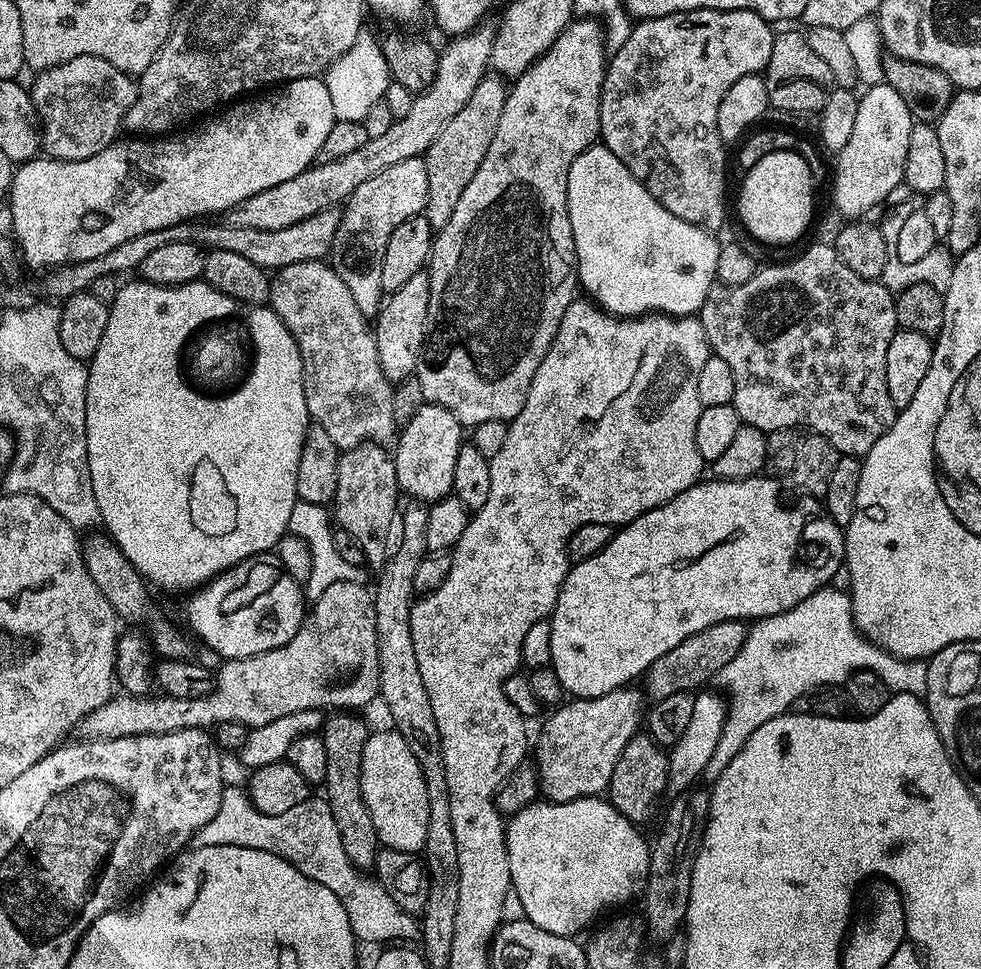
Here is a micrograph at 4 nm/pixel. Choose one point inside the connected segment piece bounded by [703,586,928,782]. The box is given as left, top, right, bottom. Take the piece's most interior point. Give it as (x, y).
(815, 644)

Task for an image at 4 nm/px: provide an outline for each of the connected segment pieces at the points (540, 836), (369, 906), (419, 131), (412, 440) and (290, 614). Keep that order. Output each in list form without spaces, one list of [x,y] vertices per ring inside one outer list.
[[[587,796],[585,799],[574,799],[566,803],[554,804],[551,802],[533,802],[528,807],[521,809],[510,816],[504,833],[506,834],[506,854],[510,858],[510,878],[512,879],[512,891],[518,894],[518,902],[522,902],[524,919],[534,922],[534,926],[542,926],[542,930],[550,930],[550,934],[575,937],[588,924],[592,923],[606,910],[618,906],[634,896],[639,897],[648,881],[649,854],[651,847],[640,834],[641,829],[632,821],[625,818],[621,812],[613,807],[611,801],[603,797]]]
[[[225,787],[218,814],[214,814],[214,818],[210,818],[206,826],[193,832],[191,847],[246,846],[278,854],[278,858],[290,862],[295,868],[302,870],[302,874],[314,878],[314,882],[322,882],[326,890],[334,893],[346,909],[346,918],[350,918],[352,935],[361,945],[384,946],[389,942],[412,942],[415,936],[417,939],[421,935],[420,920],[413,913],[402,910],[402,906],[398,906],[398,902],[394,902],[394,898],[386,894],[379,880],[355,868],[348,861],[327,799],[316,799],[309,798],[302,802],[302,806],[286,810],[286,814],[262,814],[252,805],[243,787]]]
[[[477,26],[463,36],[451,37],[448,45],[439,49],[440,61],[434,82],[430,82],[428,89],[413,95],[410,114],[401,120],[393,119],[390,130],[386,130],[382,138],[367,140],[364,147],[343,158],[334,158],[334,162],[317,162],[302,174],[294,174],[287,182],[278,182],[278,186],[270,186],[270,190],[246,198],[246,202],[226,213],[227,224],[246,226],[246,230],[283,230],[286,226],[294,226],[294,222],[302,222],[302,218],[343,205],[362,182],[374,178],[374,174],[382,174],[386,166],[398,166],[398,162],[406,162],[406,158],[423,157],[430,142],[434,142],[446,122],[466,106],[470,94],[474,94],[478,82],[482,82],[489,71],[493,29],[484,27]]]
[[[425,402],[418,414],[414,414],[414,418],[410,418],[410,422],[399,429],[398,439],[395,441],[396,477],[401,493],[405,497],[425,502],[453,495],[454,465],[460,445],[465,440],[465,429],[458,422],[458,418],[450,414],[450,410]]]
[[[261,552],[228,568],[187,597],[188,624],[205,649],[224,660],[241,660],[286,646],[306,615],[302,586],[284,571],[279,555]]]

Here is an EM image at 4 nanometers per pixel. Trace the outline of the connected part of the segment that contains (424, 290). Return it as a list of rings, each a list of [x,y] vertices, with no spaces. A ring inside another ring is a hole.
[[[427,271],[414,274],[406,283],[394,290],[383,301],[382,307],[374,317],[374,331],[378,346],[378,362],[382,366],[382,374],[393,382],[411,380],[415,377],[416,367],[420,361],[420,351],[424,349],[424,338],[428,334],[428,311],[430,310],[430,278]]]

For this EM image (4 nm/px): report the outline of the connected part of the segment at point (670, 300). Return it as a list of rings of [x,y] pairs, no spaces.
[[[603,143],[593,144],[582,154],[578,154],[578,158],[574,158],[574,166],[570,166],[570,174],[568,175],[568,213],[570,214],[570,230],[574,234],[576,274],[579,287],[583,291],[585,288],[589,292],[585,293],[595,303],[599,304],[605,312],[611,312],[612,315],[621,318],[649,314],[696,316],[699,313],[700,307],[706,302],[706,294],[710,294],[713,284],[717,283],[718,250],[721,241],[719,239],[715,240],[712,237],[715,235],[709,229],[699,228],[696,224],[686,222],[682,218],[678,218],[678,214],[670,214],[670,210],[666,210],[666,206],[662,206],[662,202],[658,202],[658,198],[654,198],[654,194],[650,194],[650,190],[646,190],[646,186],[642,186],[642,182],[638,182],[638,178],[634,178],[634,174],[630,174],[630,170],[626,170],[624,163],[609,148],[604,147]]]

